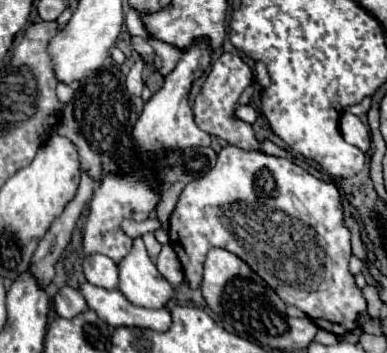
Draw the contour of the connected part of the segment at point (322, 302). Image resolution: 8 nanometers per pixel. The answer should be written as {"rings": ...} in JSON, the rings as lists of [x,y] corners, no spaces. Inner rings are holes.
{"rings":[[[232,144],[224,146],[218,152],[216,166],[182,190],[170,214],[168,236],[190,288],[200,288],[202,284],[206,252],[210,248],[226,248],[264,278],[284,304],[306,312],[318,328],[342,336],[356,328],[360,324],[360,312],[366,312],[366,300],[348,270],[348,256],[352,256],[352,250],[350,232],[342,224],[342,198],[334,184],[314,178],[292,160],[268,156],[260,150],[242,150]]]}

